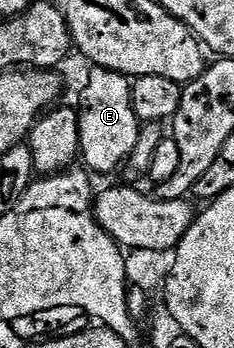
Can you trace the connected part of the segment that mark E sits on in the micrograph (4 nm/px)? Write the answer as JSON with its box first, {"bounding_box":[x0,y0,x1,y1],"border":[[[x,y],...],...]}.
{"bounding_box":[78,69,140,174],"border":[[[111,69],[89,70],[90,78],[82,89],[82,105],[78,109],[80,127],[80,161],[91,174],[114,173],[128,161],[136,147],[140,122],[132,107],[131,78]]]}

